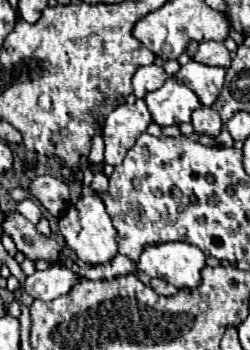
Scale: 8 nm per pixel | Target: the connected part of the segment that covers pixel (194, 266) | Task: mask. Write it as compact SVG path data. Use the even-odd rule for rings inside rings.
M167 242L145 246L137 266L151 278L161 278L175 288L195 290L201 284L201 270L207 266L207 256L191 244Z

